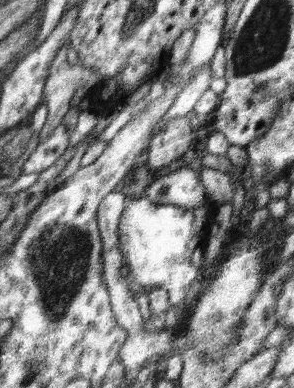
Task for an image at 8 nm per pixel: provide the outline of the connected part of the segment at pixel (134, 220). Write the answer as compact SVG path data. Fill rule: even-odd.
M140 196L138 199L128 198L125 203L125 209L122 211L117 228L119 249L124 255L124 263L126 263L129 271L133 273L135 280L147 290L153 288L168 289L170 305L176 307L176 303L180 303L186 297L192 281L196 279L196 275L200 271L200 263L204 263L204 245L208 243L208 227L214 221L214 211L216 211L214 205L216 203L208 197L206 197L206 204L202 204L198 208L192 208L192 210L186 210L186 208L171 204L158 204L144 196ZM196 247L198 247L198 267L192 263L192 255L194 255Z

